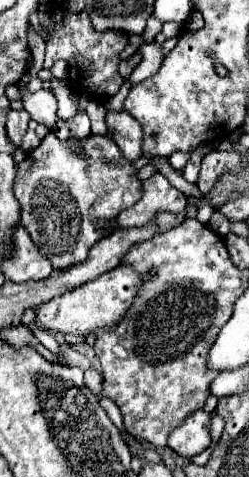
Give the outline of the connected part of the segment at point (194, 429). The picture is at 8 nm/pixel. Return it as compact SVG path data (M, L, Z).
M204 411L192 413L178 429L170 433L168 447L178 455L184 455L186 459L192 459L194 455L202 453L212 443L212 437L208 431L210 421L212 421L212 415Z

